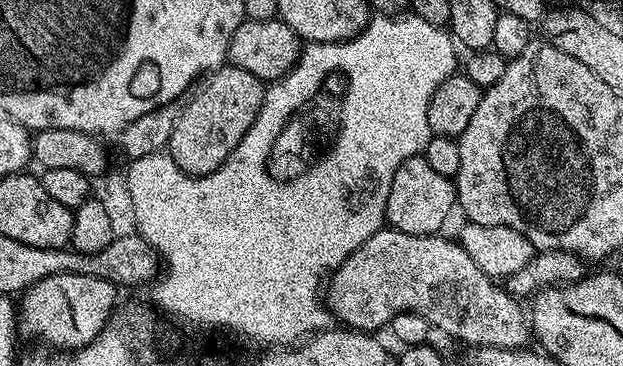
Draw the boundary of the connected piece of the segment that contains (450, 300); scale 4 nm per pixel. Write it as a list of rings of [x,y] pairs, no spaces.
[[[386,226],[377,231],[355,253],[351,253],[335,269],[327,280],[323,291],[325,306],[330,316],[338,324],[354,331],[377,333],[377,330],[388,328],[390,321],[399,317],[399,313],[419,313],[427,317],[430,328],[442,331],[461,343],[474,347],[498,347],[499,349],[528,348],[531,343],[531,324],[526,308],[520,307],[518,300],[505,290],[494,276],[488,275],[483,268],[475,265],[471,257],[461,247],[456,238],[444,239],[444,234],[412,235],[396,231]]]

